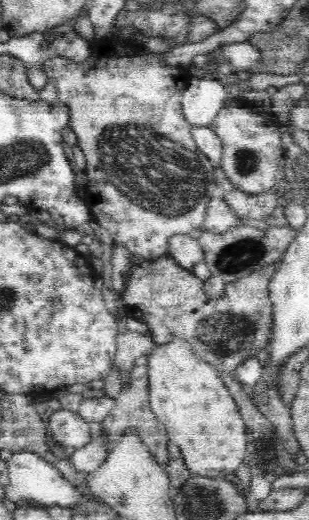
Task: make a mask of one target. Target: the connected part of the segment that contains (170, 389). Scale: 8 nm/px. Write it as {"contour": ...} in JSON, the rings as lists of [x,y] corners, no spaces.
{"contour":[[[175,339],[164,345],[157,345],[148,354],[148,399],[152,411],[157,416],[157,420],[167,428],[167,436],[175,446],[181,448],[181,454],[185,458],[185,464],[191,472],[197,472],[201,476],[209,478],[225,478],[231,472],[243,464],[247,444],[251,442],[246,422],[241,420],[235,401],[229,393],[229,389],[223,385],[219,378],[220,369],[204,360],[201,360],[192,351],[188,341]]]}

